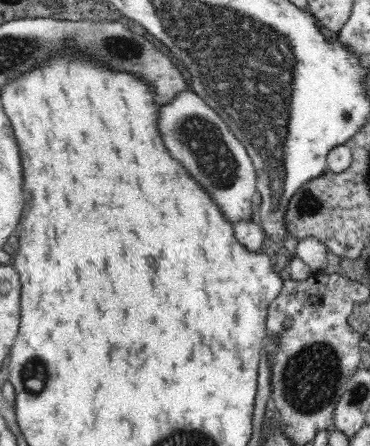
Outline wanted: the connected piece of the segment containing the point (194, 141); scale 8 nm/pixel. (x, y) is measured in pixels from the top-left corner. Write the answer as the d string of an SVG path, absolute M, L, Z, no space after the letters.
M184 91L174 97L175 101L169 105L162 105L159 109L159 131L163 133L163 141L167 149L173 153L175 159L179 159L193 179L211 194L223 215L231 222L243 217L251 216L251 197L257 192L256 169L249 157L247 148L229 131L229 127L223 123L223 119L209 107L201 97L197 97L193 91Z

